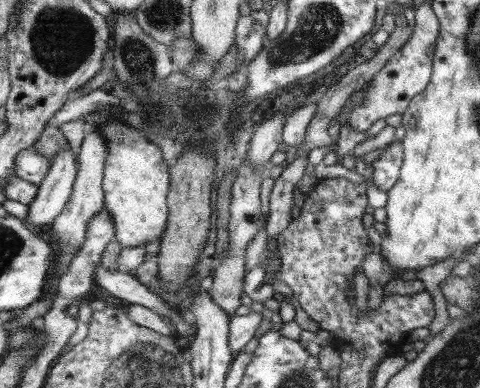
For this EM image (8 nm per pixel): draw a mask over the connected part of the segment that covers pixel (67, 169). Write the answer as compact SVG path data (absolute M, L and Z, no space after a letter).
M70 144L56 154L48 174L38 186L36 198L28 205L28 224L44 231L64 210L76 180L76 163Z

